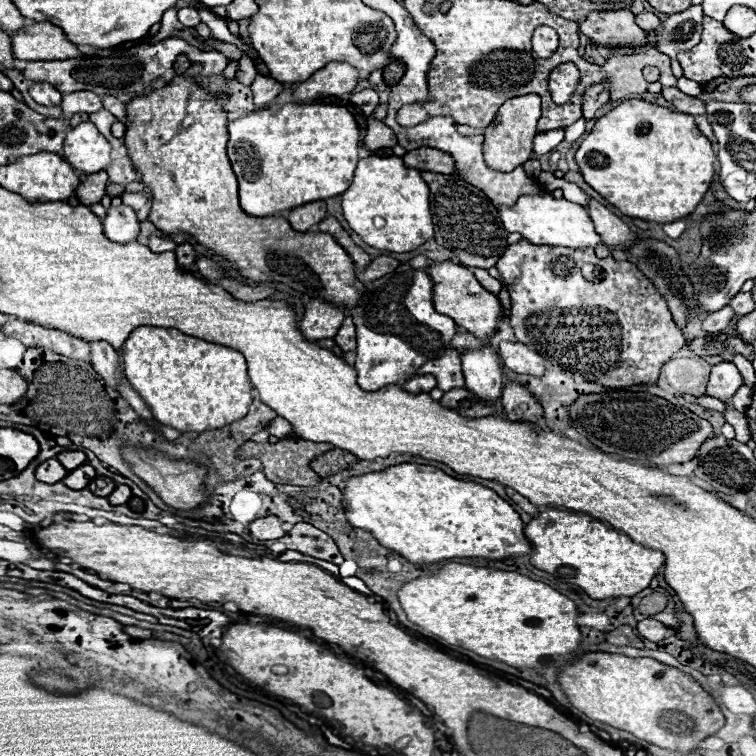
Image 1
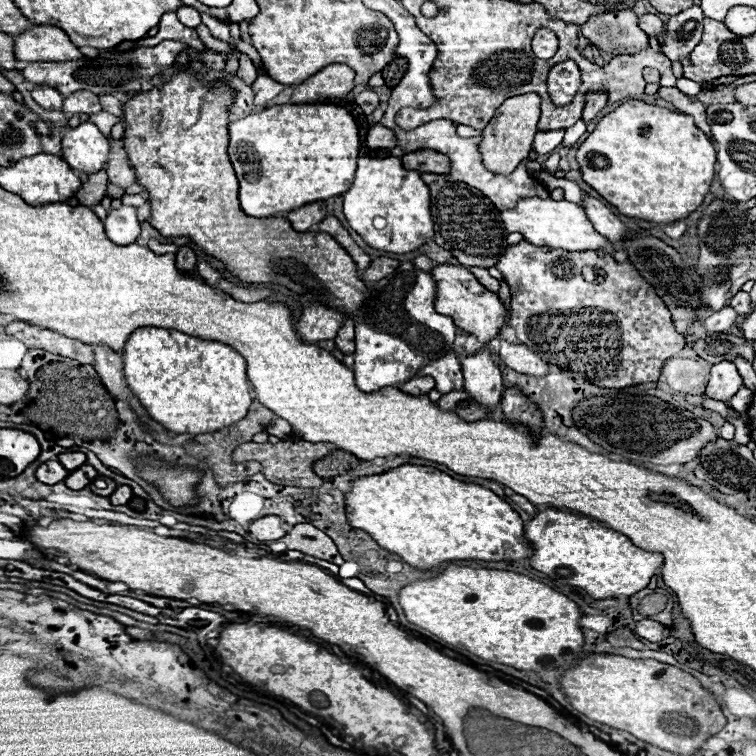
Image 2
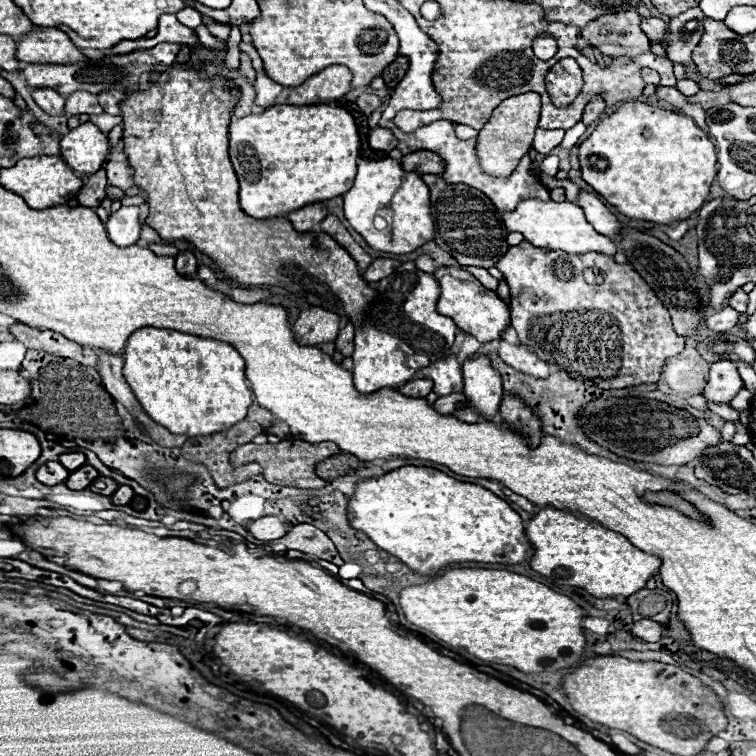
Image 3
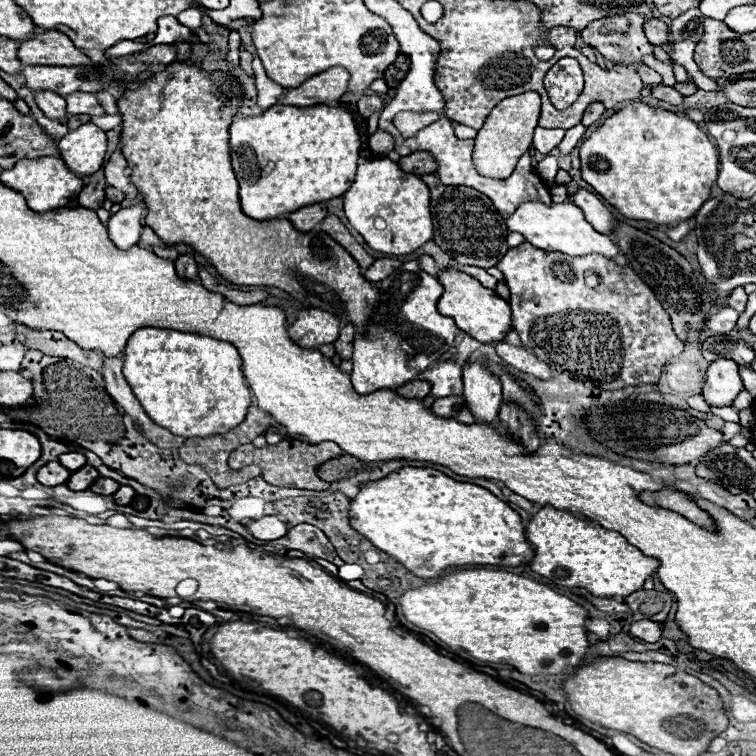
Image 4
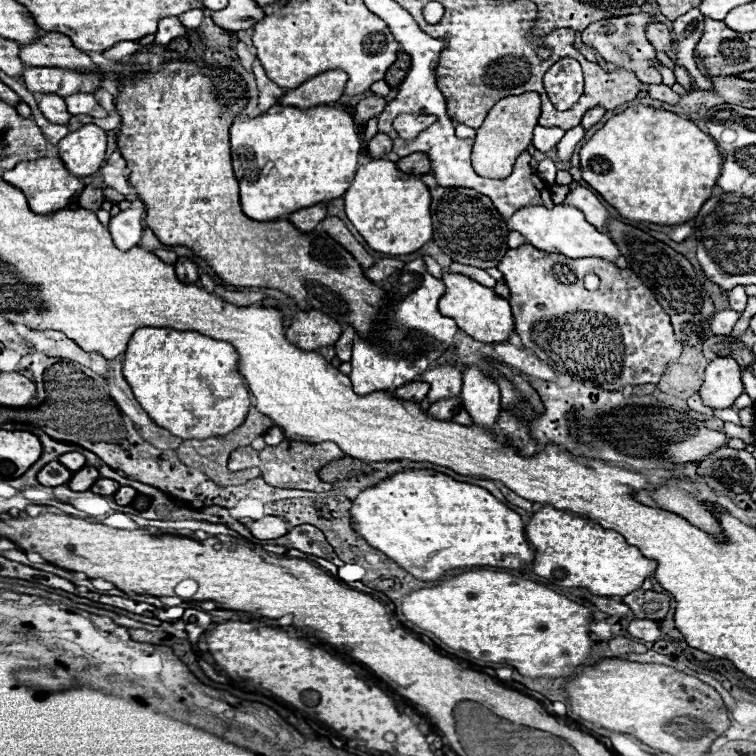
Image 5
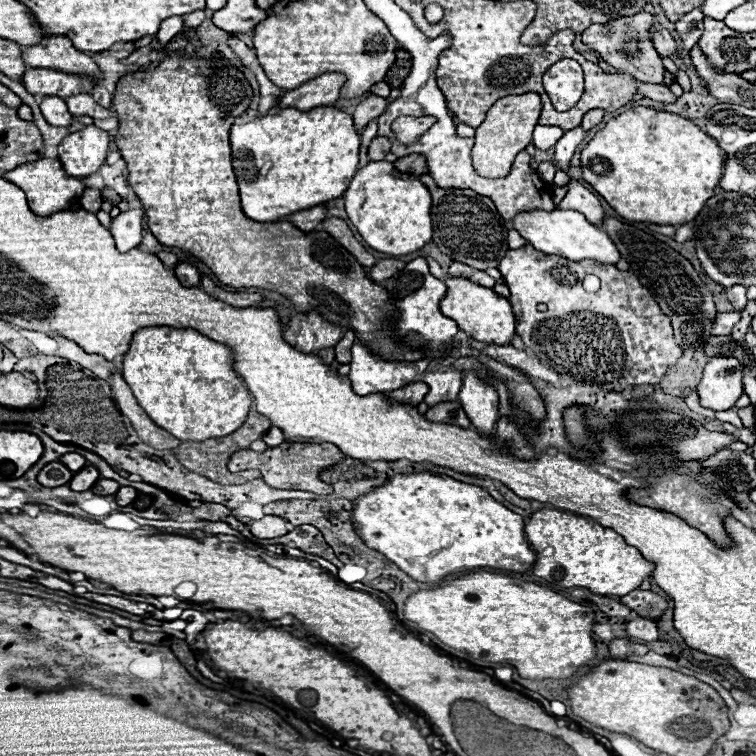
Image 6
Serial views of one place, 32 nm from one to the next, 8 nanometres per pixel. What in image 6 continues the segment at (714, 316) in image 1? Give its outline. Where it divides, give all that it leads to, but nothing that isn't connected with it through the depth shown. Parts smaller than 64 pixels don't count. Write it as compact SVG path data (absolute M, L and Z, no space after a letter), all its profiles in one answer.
M718 312L712 324L712 334L730 334L732 326L740 320L740 312Z

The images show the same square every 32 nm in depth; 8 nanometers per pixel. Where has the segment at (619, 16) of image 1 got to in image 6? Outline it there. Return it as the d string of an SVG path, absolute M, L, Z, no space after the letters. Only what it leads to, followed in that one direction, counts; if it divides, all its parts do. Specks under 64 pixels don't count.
M640 12L626 18L616 18L606 24L592 24L588 30L582 32L582 42L596 50L608 64L612 64L616 70L622 70L626 74L632 74L640 82L662 82L664 66L648 38L648 28L654 24L654 16L648 12Z

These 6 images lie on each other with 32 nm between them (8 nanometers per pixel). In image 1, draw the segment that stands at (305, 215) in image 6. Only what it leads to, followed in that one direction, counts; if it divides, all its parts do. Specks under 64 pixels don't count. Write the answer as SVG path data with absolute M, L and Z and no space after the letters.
M322 200L304 204L304 206L298 206L298 208L290 210L290 214L288 214L288 222L298 232L310 230L312 226L316 226L324 218L326 218L326 204Z

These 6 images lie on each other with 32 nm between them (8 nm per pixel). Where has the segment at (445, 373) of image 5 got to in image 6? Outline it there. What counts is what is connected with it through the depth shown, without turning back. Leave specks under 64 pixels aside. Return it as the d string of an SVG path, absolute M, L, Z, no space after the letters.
M446 368L444 372L424 372L422 382L430 386L430 392L426 394L424 402L428 406L434 406L436 402L444 400L456 400L460 386L462 386L462 372L454 368Z

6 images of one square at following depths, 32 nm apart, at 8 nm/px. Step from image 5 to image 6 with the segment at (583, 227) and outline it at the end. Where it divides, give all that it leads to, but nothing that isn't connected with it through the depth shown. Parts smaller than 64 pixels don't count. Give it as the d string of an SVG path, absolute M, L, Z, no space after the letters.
M554 208L554 210L526 210L516 214L516 218L510 220L512 228L518 230L528 244L532 244L536 250L544 252L544 254L558 254L564 256L568 260L600 260L602 264L616 264L620 260L620 252L616 248L616 244L608 238L606 232L602 232L598 226L590 224L584 214L576 212L576 210L562 210L562 208Z

